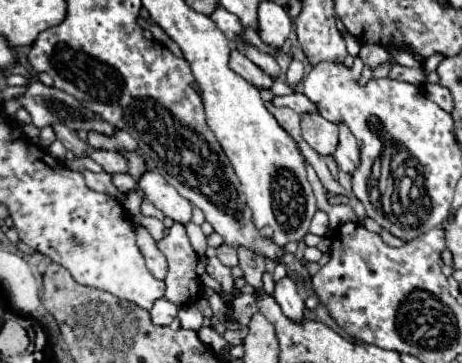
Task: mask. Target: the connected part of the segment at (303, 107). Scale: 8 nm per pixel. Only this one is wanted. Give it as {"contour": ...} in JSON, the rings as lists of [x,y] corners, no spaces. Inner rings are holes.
{"contour":[[[291,93],[291,95],[275,95],[273,97],[273,105],[277,105],[277,107],[291,107],[291,109],[295,109],[297,113],[315,113],[317,109],[315,109],[315,105],[303,95],[303,93]]]}

